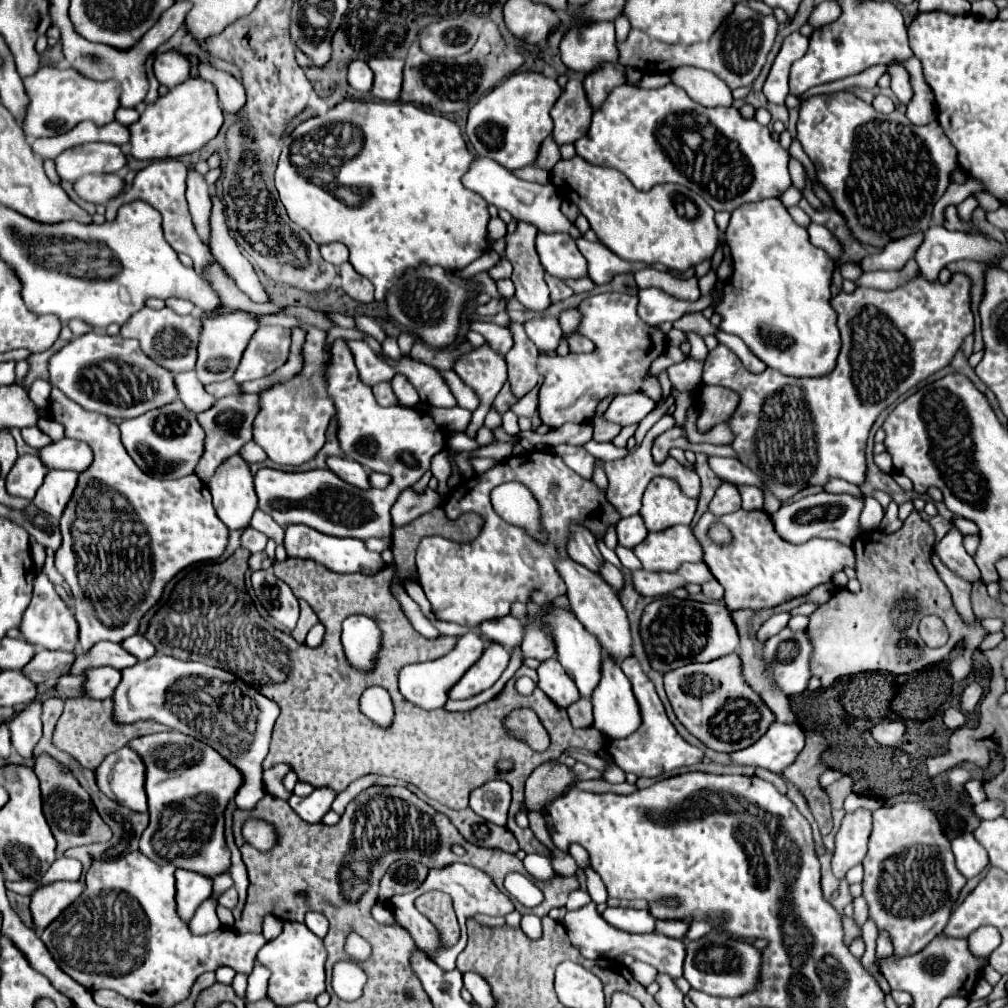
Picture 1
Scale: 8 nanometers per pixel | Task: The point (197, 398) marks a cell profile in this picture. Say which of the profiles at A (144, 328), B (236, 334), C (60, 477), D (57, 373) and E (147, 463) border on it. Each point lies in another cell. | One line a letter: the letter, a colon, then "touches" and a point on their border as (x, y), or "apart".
A: touches (184, 371)
B: touches (198, 378)
C: apart
D: touches (175, 385)
E: touches (186, 406)

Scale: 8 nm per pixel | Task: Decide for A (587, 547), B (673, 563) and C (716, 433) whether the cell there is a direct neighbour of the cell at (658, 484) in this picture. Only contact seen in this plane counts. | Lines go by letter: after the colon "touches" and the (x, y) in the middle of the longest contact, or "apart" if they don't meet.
A: apart
B: touches (669, 528)
C: apart

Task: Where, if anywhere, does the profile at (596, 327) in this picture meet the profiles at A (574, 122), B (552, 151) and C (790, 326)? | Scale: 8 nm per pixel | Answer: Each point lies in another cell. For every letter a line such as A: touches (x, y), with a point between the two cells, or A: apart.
A: apart
B: apart
C: touches (640, 316)

